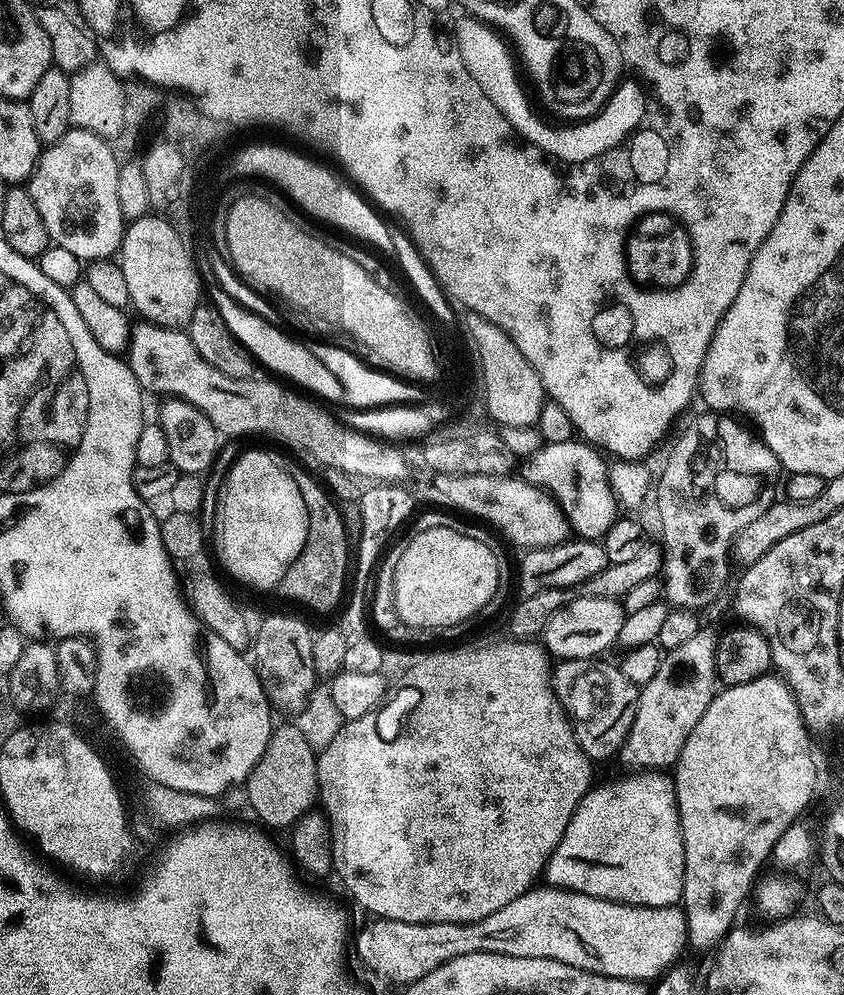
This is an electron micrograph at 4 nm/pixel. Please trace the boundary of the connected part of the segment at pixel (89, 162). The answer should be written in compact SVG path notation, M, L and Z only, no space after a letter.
M78 127L69 128L66 134L62 134L62 138L58 138L58 142L47 145L41 151L40 160L36 163L36 169L34 174L26 185L30 198L34 198L34 206L38 206L38 214L42 214L42 222L46 222L46 230L48 231L48 239L52 244L62 246L66 250L70 250L74 255L81 260L81 262L87 262L97 258L112 258L117 255L120 243L124 240L124 229L126 227L126 221L122 214L122 209L118 206L118 170L120 169L121 161L116 160L116 156L112 153L112 148L107 139L93 132L87 132Z

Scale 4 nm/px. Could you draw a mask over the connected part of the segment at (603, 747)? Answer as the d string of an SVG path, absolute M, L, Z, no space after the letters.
M615 663L600 664L597 668L588 668L580 672L572 680L568 688L568 700L566 696L566 711L576 729L576 737L582 746L582 750L593 762L604 760L607 756L619 753L624 747L630 730L634 726L634 720L638 714L638 702L640 701L640 688Z

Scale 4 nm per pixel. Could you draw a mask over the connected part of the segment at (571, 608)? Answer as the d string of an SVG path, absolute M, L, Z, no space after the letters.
M582 594L578 598L569 599L567 604L551 616L542 633L542 640L553 657L561 655L572 660L592 658L616 644L626 616L627 611L620 600L594 598Z

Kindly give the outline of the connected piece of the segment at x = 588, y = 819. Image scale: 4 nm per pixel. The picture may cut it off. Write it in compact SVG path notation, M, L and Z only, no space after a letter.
M644 771L648 772L636 772L633 776L624 776L621 780L610 781L609 784L597 783L588 789L570 818L570 826L566 826L566 834L562 834L562 840L548 860L546 880L551 887L568 888L571 892L581 892L594 898L615 900L617 904L641 904L644 908L671 908L681 903L684 894L684 839L680 829L680 811L676 805L676 782L671 775L663 776L660 773L663 771Z

